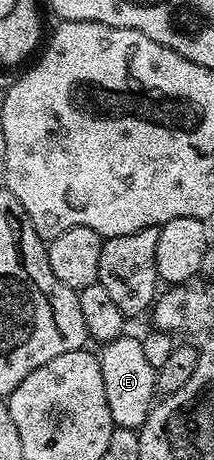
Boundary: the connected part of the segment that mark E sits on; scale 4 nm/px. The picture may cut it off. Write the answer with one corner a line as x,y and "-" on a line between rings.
125,334
107,341
99,349
102,387
106,390
106,402
110,405
110,418
117,428
140,429
150,414
157,399
156,369
150,366
146,353
142,351
142,339
139,335

